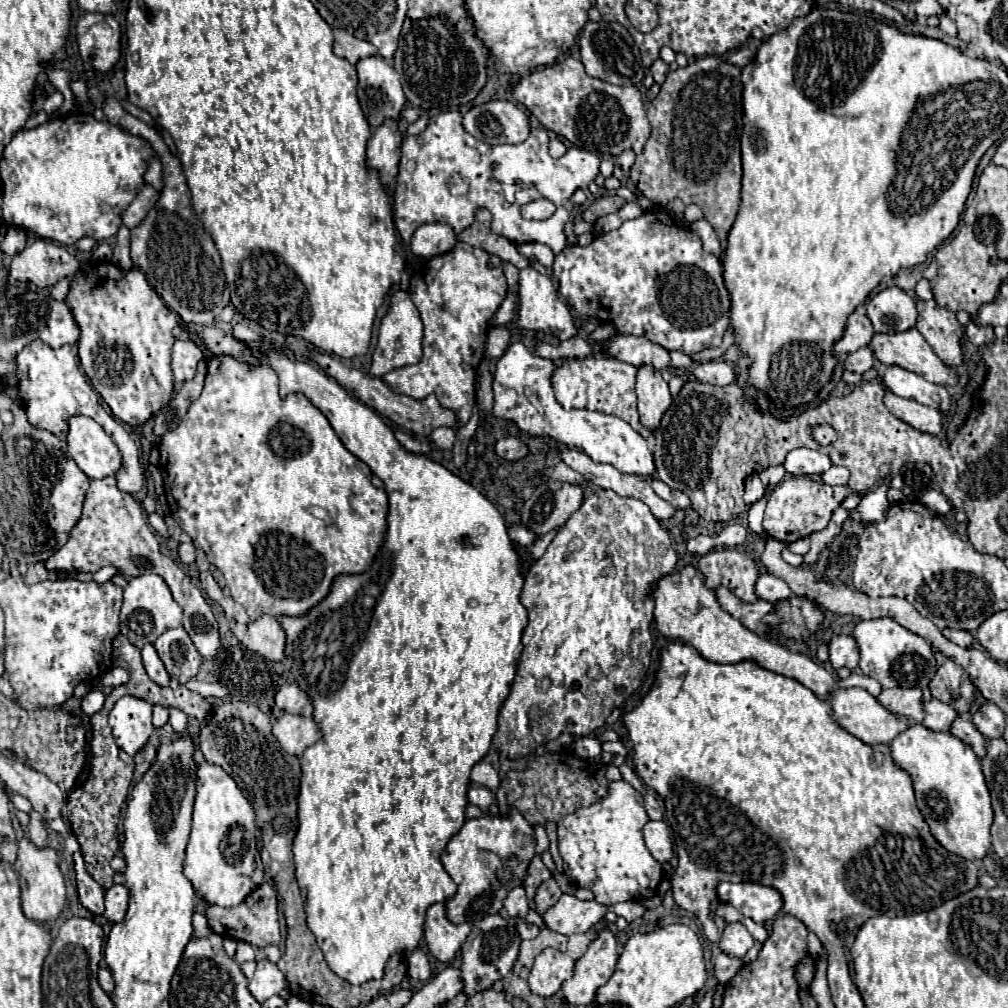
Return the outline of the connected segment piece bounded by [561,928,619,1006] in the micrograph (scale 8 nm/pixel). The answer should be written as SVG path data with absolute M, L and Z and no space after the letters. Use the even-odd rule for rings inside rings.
M605 928L597 940L589 944L589 950L575 962L575 974L563 984L563 998L571 1006L589 1006L595 1000L597 990L607 984L619 958L619 948L613 932Z

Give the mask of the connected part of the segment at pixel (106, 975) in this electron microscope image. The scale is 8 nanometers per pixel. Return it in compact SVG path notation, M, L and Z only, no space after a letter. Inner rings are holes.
M101 968L101 970L99 970L99 984L101 984L101 988L103 988L107 994L111 994L111 992L115 990L113 976L111 976L111 972L109 972L107 968Z

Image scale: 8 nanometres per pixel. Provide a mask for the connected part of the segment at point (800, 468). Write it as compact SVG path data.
M797 448L787 454L785 460L785 470L793 476L821 476L831 468L831 458L819 450L809 450L809 448Z

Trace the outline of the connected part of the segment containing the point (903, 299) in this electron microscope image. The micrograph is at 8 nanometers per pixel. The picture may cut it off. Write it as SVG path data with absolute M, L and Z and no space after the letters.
M887 288L869 300L867 316L875 332L905 332L909 328L915 328L917 322L915 300L899 288Z

